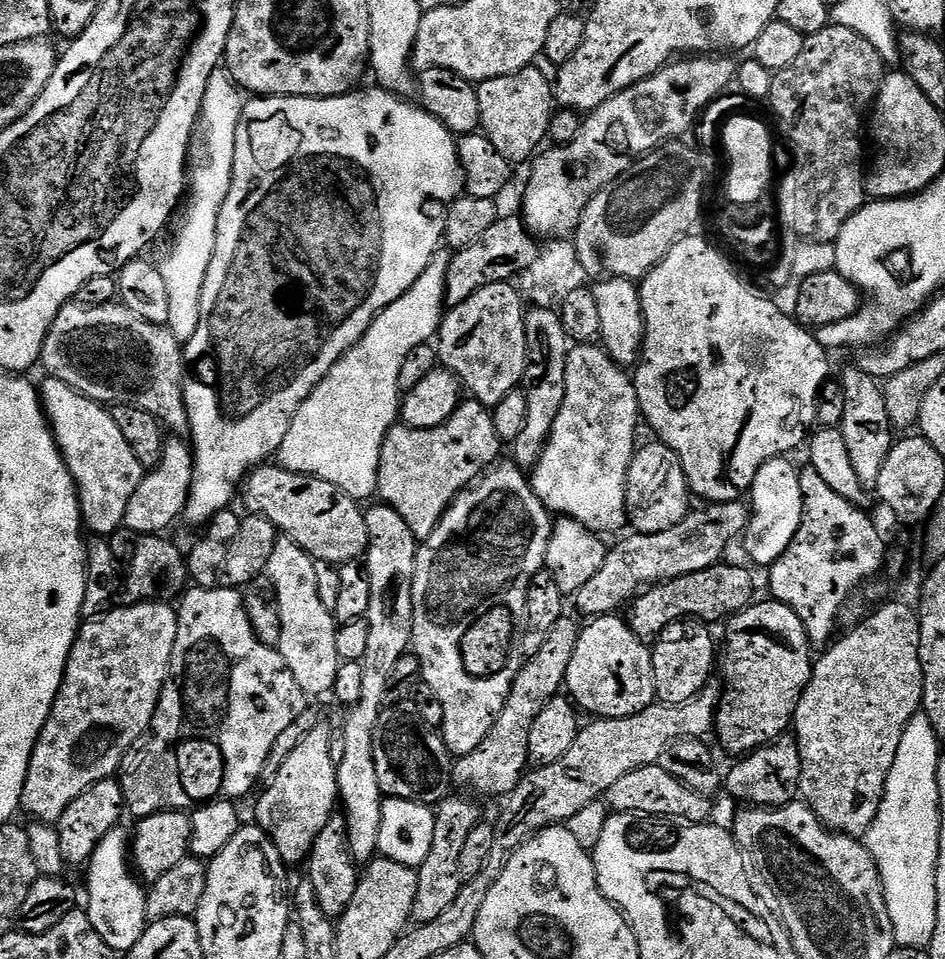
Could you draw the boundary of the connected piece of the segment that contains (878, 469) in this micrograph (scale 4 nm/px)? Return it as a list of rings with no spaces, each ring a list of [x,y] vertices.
[[[852,366],[844,373],[839,373],[838,379],[842,394],[846,394],[846,406],[839,426],[842,442],[846,442],[846,450],[850,453],[850,463],[858,474],[858,482],[862,482],[864,488],[872,490],[878,482],[878,474],[882,474],[882,466],[886,466],[886,458],[894,443],[894,429],[886,414],[884,389],[881,381],[863,372],[859,366]]]

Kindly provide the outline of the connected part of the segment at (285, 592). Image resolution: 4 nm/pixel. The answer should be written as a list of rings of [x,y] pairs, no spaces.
[[[280,538],[274,546],[274,554],[270,554],[266,569],[266,575],[278,594],[278,606],[282,614],[278,651],[308,698],[320,696],[323,692],[331,693],[335,689],[342,663],[336,645],[338,621],[333,609],[325,606],[318,594],[316,566],[317,561],[306,550],[302,550],[302,546],[293,540]]]

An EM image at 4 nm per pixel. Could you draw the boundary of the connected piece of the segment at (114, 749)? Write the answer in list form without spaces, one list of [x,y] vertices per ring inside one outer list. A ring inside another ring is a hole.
[[[145,602],[116,606],[102,616],[88,618],[81,623],[70,650],[62,686],[36,743],[26,774],[26,786],[22,790],[20,808],[28,811],[33,821],[55,825],[62,818],[62,810],[66,810],[78,794],[90,790],[90,786],[98,782],[113,779],[119,773],[125,756],[144,739],[152,725],[164,684],[168,681],[179,621],[177,609],[171,603]]]

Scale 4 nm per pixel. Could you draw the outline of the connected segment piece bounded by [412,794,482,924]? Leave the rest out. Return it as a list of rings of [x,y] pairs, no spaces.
[[[449,794],[435,809],[434,842],[430,846],[430,854],[426,854],[426,862],[422,862],[418,869],[418,898],[412,911],[412,920],[416,924],[434,922],[434,918],[438,918],[450,906],[454,906],[462,883],[462,846],[466,846],[466,838],[470,838],[470,832],[482,823],[479,806],[464,796],[456,795]]]

